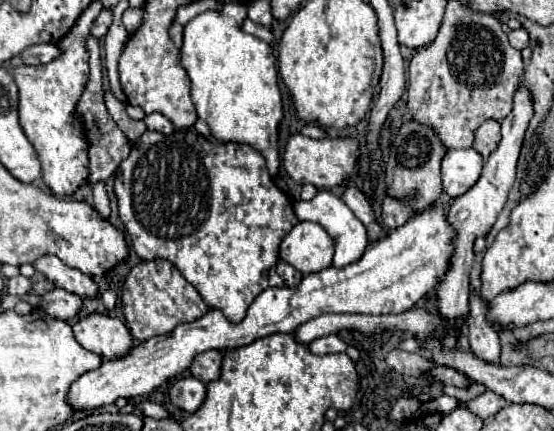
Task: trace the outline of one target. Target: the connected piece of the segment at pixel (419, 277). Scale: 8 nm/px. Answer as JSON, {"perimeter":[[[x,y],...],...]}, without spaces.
{"perimeter":[[[431,205],[423,213],[417,213],[409,223],[371,245],[359,261],[343,269],[329,267],[321,273],[305,275],[295,289],[271,287],[263,291],[241,323],[231,323],[221,311],[209,309],[203,317],[177,325],[171,333],[139,343],[123,359],[105,359],[99,369],[87,371],[69,387],[67,403],[73,411],[93,411],[115,403],[119,397],[135,399],[147,395],[163,381],[181,375],[197,353],[243,347],[273,333],[289,333],[323,313],[403,313],[439,285],[443,273],[447,273],[451,265],[451,253],[455,253],[455,227],[447,221],[443,209]]]}

